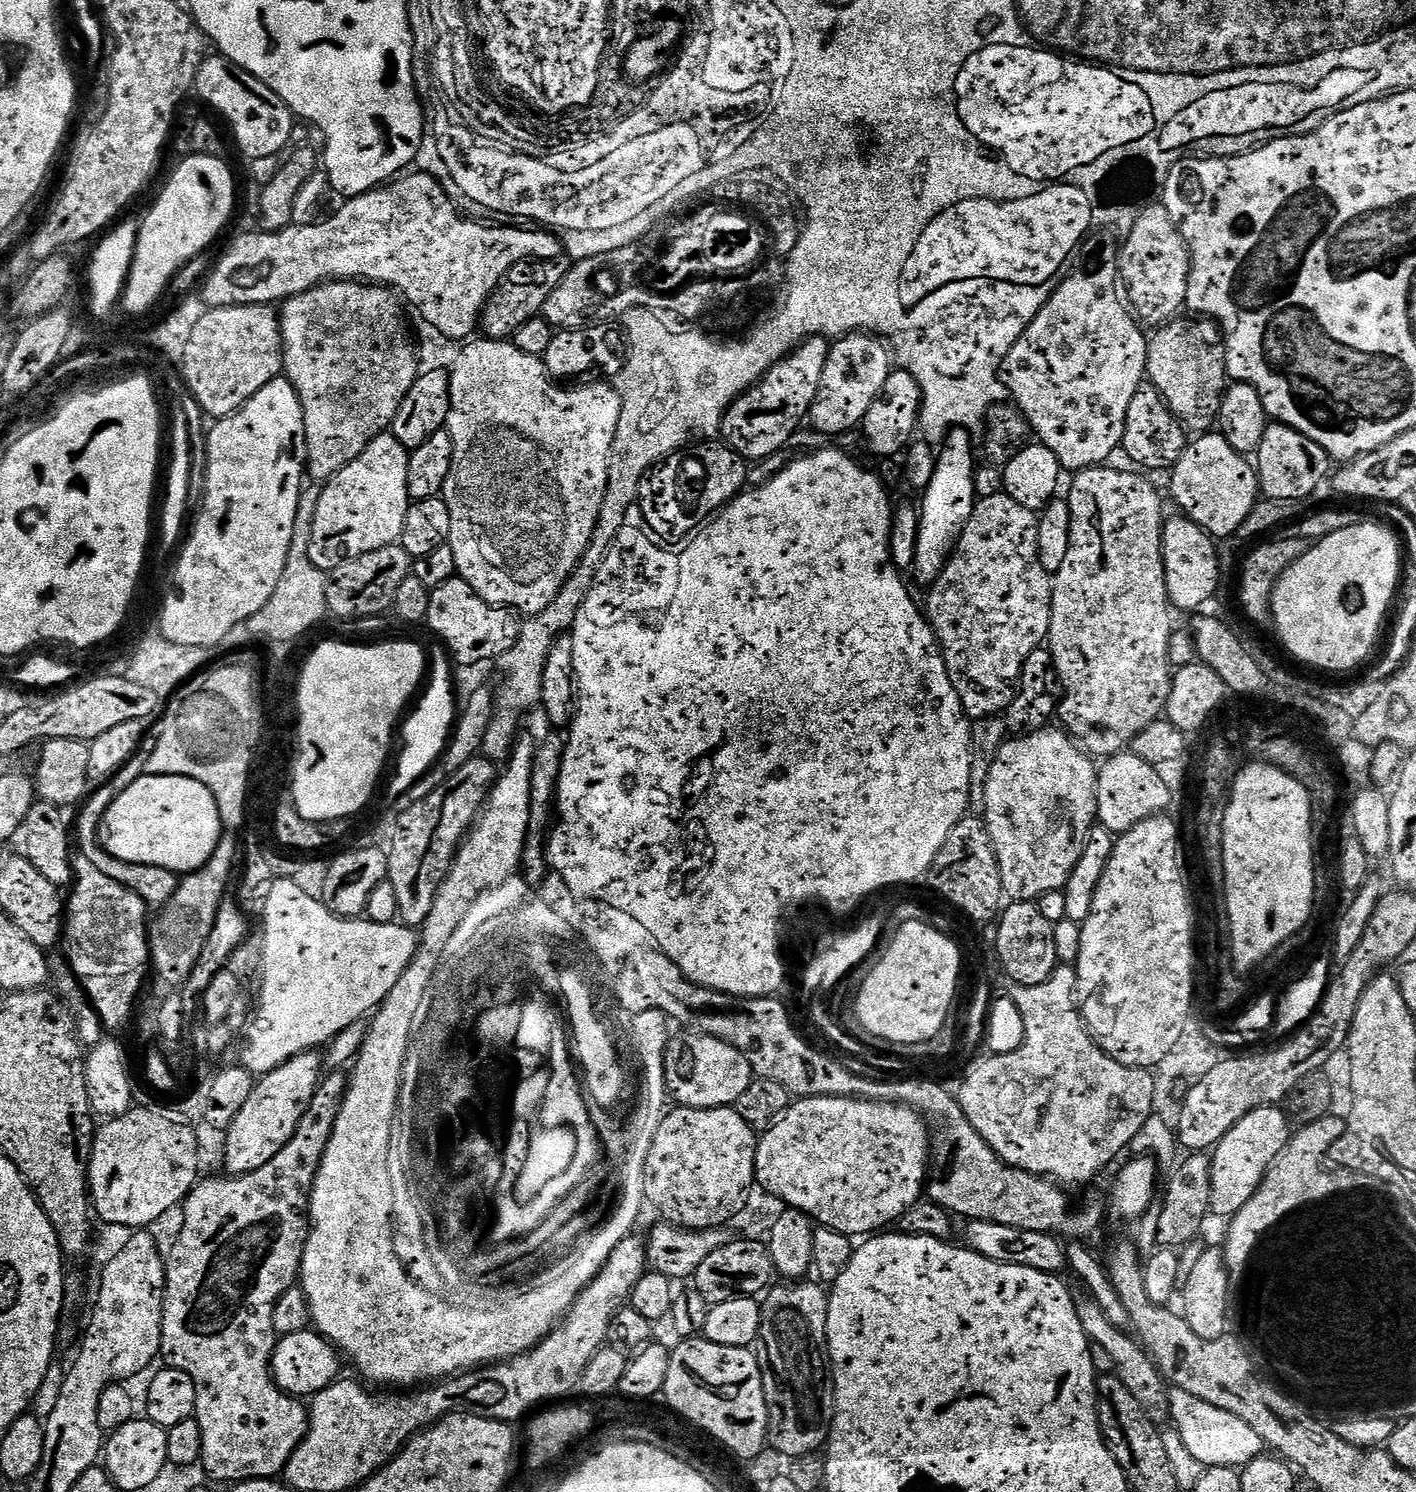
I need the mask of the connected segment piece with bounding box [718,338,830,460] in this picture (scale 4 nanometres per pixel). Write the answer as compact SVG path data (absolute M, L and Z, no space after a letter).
M809 338L799 348L792 349L724 411L718 429L719 439L744 460L764 460L774 455L795 434L800 419L809 415L829 347L827 339Z

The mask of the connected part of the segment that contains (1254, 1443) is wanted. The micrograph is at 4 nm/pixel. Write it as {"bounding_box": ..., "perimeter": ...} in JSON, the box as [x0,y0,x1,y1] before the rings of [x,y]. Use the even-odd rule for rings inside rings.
{"bounding_box":[1170,1401,1263,1468],"perimeter":[[[1182,1401],[1170,1410],[1170,1418],[1181,1446],[1188,1457],[1202,1468],[1243,1468],[1257,1459],[1263,1445],[1250,1427],[1232,1421],[1203,1403]],[[1184,1403],[1186,1404],[1184,1404]]]}

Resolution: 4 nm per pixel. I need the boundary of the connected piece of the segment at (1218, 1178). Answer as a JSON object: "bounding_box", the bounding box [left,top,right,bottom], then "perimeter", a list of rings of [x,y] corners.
{"bounding_box":[1208,1107,1290,1218],"perimeter":[[[1279,1107],[1259,1108],[1242,1122],[1238,1122],[1223,1136],[1210,1152],[1208,1166],[1208,1211],[1214,1217],[1231,1218],[1250,1202],[1250,1198],[1260,1189],[1260,1183],[1268,1172],[1268,1167],[1278,1158],[1278,1154],[1288,1145],[1290,1121]]]}

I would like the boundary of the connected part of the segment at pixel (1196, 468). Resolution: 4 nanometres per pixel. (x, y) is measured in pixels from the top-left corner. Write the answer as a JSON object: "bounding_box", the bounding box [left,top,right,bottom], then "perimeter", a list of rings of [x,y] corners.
{"bounding_box":[1172,435,1258,537],"perimeter":[[[1219,435],[1200,436],[1192,445],[1185,447],[1180,453],[1180,459],[1172,465],[1172,500],[1201,528],[1212,536],[1235,537],[1238,526],[1246,522],[1246,518],[1258,503],[1258,488],[1250,479],[1250,472],[1240,465],[1237,453],[1231,451]]]}

